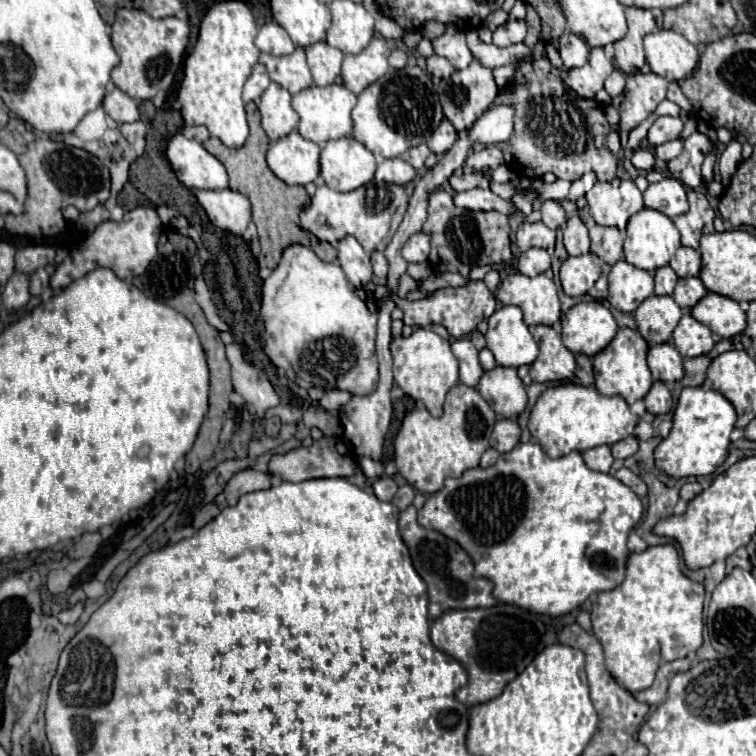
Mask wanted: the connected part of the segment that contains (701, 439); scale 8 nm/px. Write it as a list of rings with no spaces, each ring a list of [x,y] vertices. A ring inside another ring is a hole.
[[[710,386],[684,388],[682,400],[678,400],[678,406],[674,410],[672,430],[654,450],[656,466],[674,478],[712,474],[726,460],[730,448],[730,432],[734,430],[734,424],[734,406],[720,392]]]

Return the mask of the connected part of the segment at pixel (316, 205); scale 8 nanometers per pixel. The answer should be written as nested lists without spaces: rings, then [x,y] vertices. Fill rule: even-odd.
[[[386,184],[384,190],[376,192],[376,200],[372,200],[372,188],[358,188],[352,192],[336,192],[328,186],[320,186],[316,194],[312,196],[312,202],[308,208],[300,214],[300,224],[304,230],[312,232],[316,238],[330,242],[336,246],[338,240],[342,240],[346,234],[352,234],[366,252],[384,250],[394,234],[394,226],[400,224],[404,212],[408,208],[408,194],[404,186],[398,184]],[[394,216],[398,218],[394,222]]]

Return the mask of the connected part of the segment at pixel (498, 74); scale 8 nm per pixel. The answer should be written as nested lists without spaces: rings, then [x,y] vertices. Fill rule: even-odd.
[[[512,64],[512,66],[500,66],[500,68],[494,68],[494,70],[492,70],[492,76],[494,76],[494,82],[496,82],[496,84],[498,84],[500,88],[504,88],[506,84],[510,84],[510,80],[512,80],[512,74],[514,74],[516,66],[518,66],[518,64]]]

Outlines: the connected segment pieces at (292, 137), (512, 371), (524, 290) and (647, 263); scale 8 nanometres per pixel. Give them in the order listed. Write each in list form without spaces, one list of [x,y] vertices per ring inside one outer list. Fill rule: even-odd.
[[[296,130],[270,144],[266,152],[268,168],[286,184],[308,184],[320,174],[320,146],[302,138]]]
[[[516,368],[486,370],[478,382],[478,392],[500,418],[516,418],[526,408],[526,390]]]
[[[520,272],[508,274],[496,290],[496,298],[502,304],[520,306],[528,326],[532,324],[554,324],[560,320],[560,300],[554,282],[546,274],[534,278]]]
[[[642,208],[634,216],[630,216],[626,230],[628,230],[628,236],[626,236],[626,242],[624,242],[624,258],[630,264],[634,264],[636,268],[654,272],[660,266],[666,266],[670,256],[680,248],[678,228],[674,226],[674,222],[666,214],[662,214],[654,208]]]

